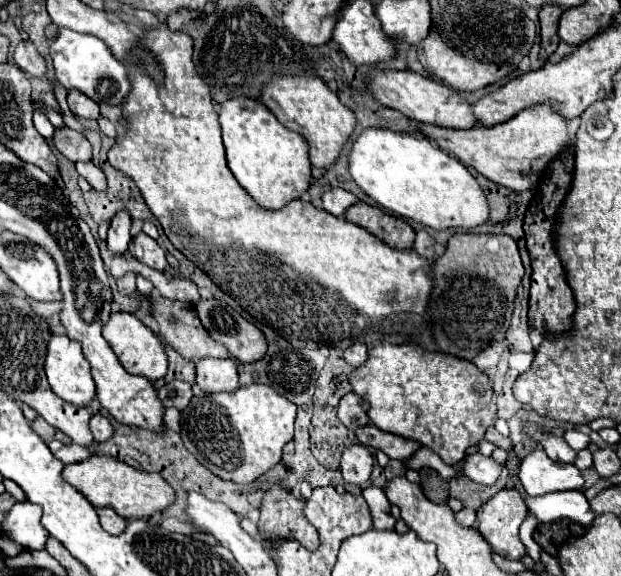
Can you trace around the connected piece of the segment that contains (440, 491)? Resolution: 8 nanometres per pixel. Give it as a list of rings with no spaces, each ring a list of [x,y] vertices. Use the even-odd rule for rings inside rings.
[[[427,466],[419,470],[419,476],[421,476],[421,488],[423,488],[423,494],[435,502],[435,504],[445,504],[447,498],[449,498],[449,486],[447,486],[447,480],[441,478],[435,470],[429,470]]]

